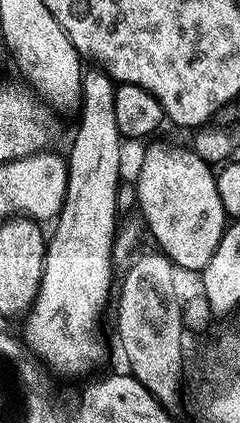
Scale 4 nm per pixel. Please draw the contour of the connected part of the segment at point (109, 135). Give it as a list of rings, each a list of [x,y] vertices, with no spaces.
[[[103,70],[83,73],[80,90],[82,93],[82,113],[80,129],[72,140],[72,149],[66,152],[68,166],[68,195],[64,197],[64,207],[54,221],[52,236],[47,237],[44,254],[44,273],[40,279],[40,293],[32,303],[24,324],[23,343],[33,352],[37,361],[49,364],[56,372],[80,372],[87,360],[92,360],[100,352],[100,340],[94,336],[100,311],[108,300],[108,291],[113,291],[112,240],[118,227],[116,220],[116,195],[120,192],[120,159],[124,152],[120,149],[122,137],[118,122],[114,118],[114,81]]]

